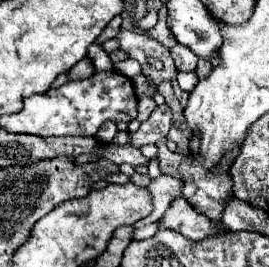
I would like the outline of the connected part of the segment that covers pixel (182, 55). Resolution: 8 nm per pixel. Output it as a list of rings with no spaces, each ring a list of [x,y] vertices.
[[[176,44],[172,50],[170,50],[172,58],[174,58],[174,64],[180,72],[190,72],[190,70],[196,70],[196,64],[198,64],[198,56],[192,52],[192,50],[186,50],[186,46],[182,44]]]

